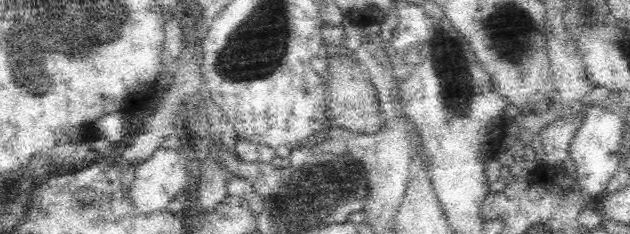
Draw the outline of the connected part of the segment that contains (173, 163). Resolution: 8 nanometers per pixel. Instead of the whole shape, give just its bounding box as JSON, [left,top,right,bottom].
[128,147,194,213]

